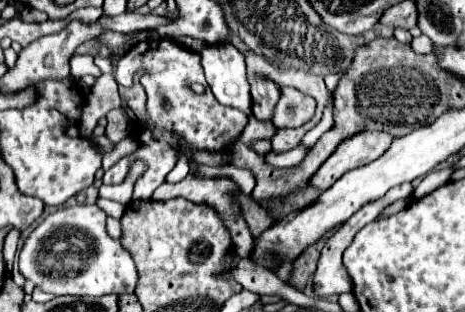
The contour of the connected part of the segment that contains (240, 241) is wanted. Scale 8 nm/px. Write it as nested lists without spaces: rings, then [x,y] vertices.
[[[187,175],[183,181],[175,183],[175,185],[161,185],[155,189],[153,193],[153,199],[155,201],[167,201],[167,199],[173,199],[173,197],[185,197],[189,201],[195,201],[195,203],[209,203],[213,209],[217,209],[221,215],[223,215],[223,221],[227,225],[227,229],[231,229],[231,235],[235,239],[235,252],[240,258],[246,258],[251,255],[253,249],[253,238],[249,229],[247,229],[247,223],[243,221],[237,205],[233,203],[233,193],[237,193],[239,187],[235,183],[231,183],[229,179],[221,179],[221,177],[213,177],[213,179],[195,179],[193,175]]]

